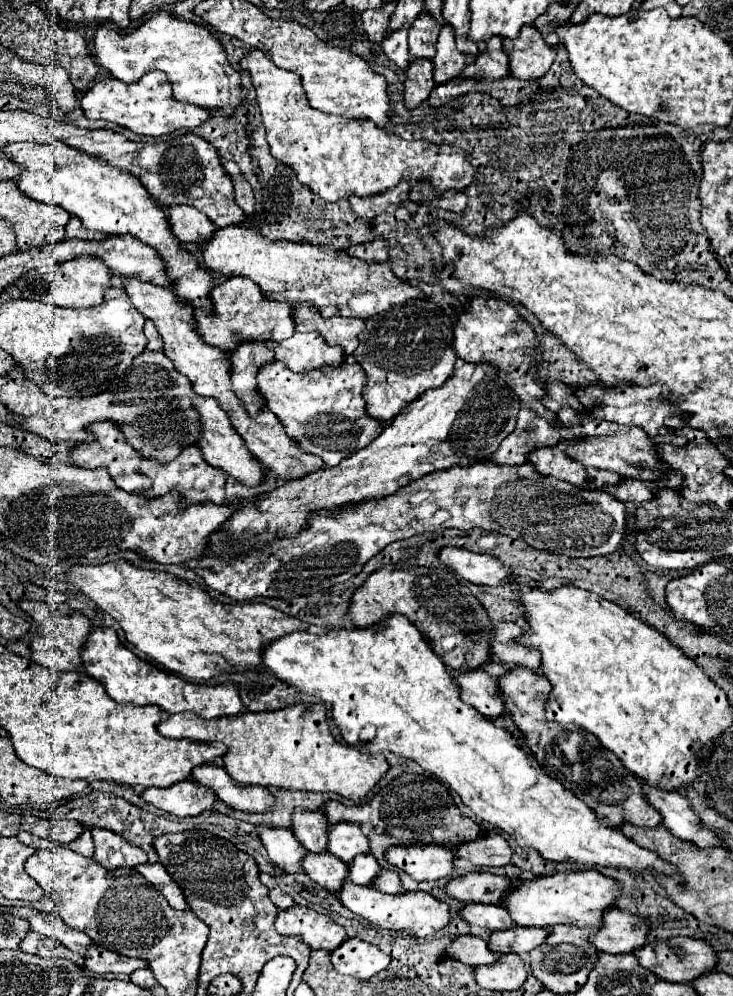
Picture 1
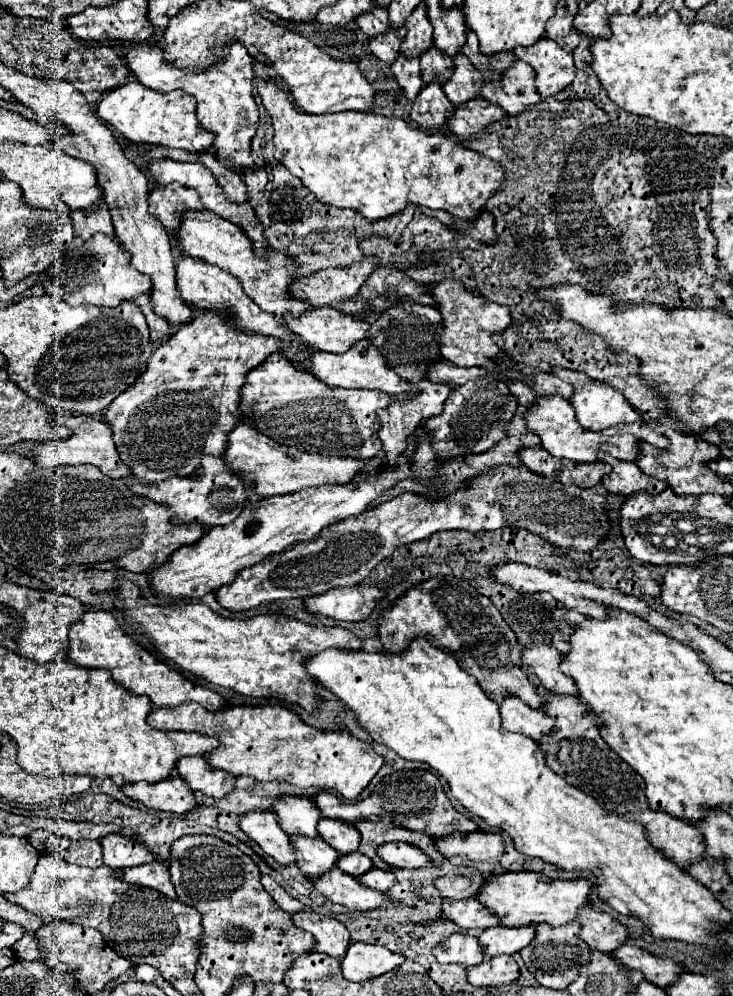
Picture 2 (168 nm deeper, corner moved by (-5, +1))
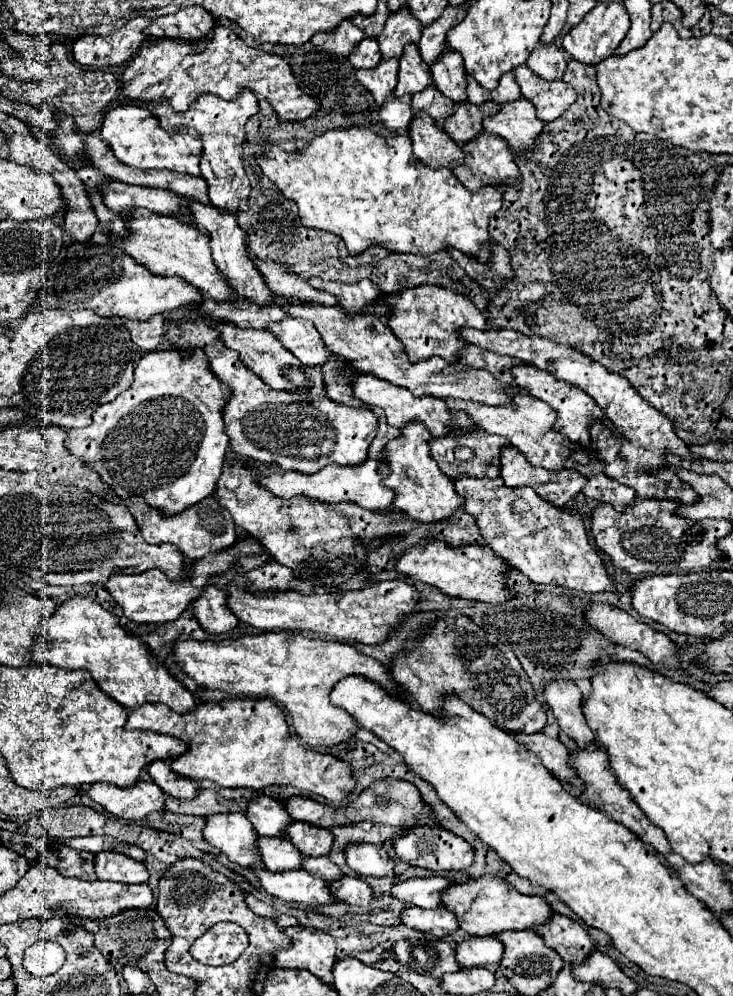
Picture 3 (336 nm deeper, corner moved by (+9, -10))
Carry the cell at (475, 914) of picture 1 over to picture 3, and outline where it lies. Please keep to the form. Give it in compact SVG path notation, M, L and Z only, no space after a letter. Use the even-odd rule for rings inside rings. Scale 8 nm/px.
M407 908L401 914L401 924L425 932L425 934L433 934L437 938L449 936L453 934L459 926L457 926L457 918L447 910L447 908L435 908L435 910L421 910L421 908Z

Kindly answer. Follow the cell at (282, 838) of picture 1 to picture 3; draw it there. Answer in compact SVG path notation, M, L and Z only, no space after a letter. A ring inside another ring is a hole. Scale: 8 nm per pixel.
M227 812L207 816L203 836L211 846L219 848L219 852L223 852L235 864L261 864L255 846L257 834L253 834L253 826L245 814Z

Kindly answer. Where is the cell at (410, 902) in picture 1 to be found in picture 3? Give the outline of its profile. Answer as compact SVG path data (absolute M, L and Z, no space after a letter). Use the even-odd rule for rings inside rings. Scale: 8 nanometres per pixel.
M249 866L255 876L259 878L263 890L275 898L307 904L307 906L321 906L333 904L333 896L329 896L329 884L321 878L311 876L305 870L289 870L289 872L269 872L265 868Z

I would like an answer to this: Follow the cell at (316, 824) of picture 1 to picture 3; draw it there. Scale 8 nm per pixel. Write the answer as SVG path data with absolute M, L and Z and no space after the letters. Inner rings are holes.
M259 794L249 800L245 816L253 824L253 830L259 836L283 836L285 824L289 822L289 814L285 812L285 806L269 798L265 794Z

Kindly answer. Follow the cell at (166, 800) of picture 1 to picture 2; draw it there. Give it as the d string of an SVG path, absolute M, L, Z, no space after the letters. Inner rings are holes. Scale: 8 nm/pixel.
M173 775L171 779L159 783L159 785L147 785L147 783L135 783L135 785L123 785L123 793L139 803L143 803L149 809L159 811L171 811L171 813L191 813L199 807L197 795L191 791L187 781L183 777Z

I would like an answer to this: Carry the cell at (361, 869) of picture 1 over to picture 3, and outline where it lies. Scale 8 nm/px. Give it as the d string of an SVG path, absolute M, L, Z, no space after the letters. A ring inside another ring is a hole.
M307 856L303 858L303 868L315 876L315 878L321 878L325 882L333 882L337 880L337 876L343 876L341 870L327 858L327 856L319 856L319 858L313 858L313 856Z

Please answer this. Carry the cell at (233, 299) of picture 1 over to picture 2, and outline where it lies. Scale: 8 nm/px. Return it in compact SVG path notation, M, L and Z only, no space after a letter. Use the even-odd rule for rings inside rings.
M209 309L209 311L203 311L199 317L195 317L193 321L189 321L187 325L183 325L173 337L169 337L167 341L163 341L155 353L151 355L149 359L149 367L145 369L145 373L139 377L139 381L135 381L135 385L131 385L131 389L123 391L107 409L107 423L111 425L113 429L113 439L115 439L115 445L119 449L119 455L123 457L123 461L131 467L131 471L141 479L141 481L147 481L147 483L159 483L167 477L175 477L175 475L181 475L181 477L187 477L191 473L197 471L197 467L201 465L201 457L203 455L215 455L215 457L221 457L223 455L223 445L227 445L227 433L235 427L235 423L239 421L237 419L237 405L239 405L239 397L241 397L241 387L245 385L245 375L255 367L259 365L263 359L267 359L269 355L273 353L279 353L283 347L283 341L279 337L267 337L267 335L259 335L259 333L245 333L237 327L237 319L229 313L229 317L225 317L225 311L221 313L219 309Z

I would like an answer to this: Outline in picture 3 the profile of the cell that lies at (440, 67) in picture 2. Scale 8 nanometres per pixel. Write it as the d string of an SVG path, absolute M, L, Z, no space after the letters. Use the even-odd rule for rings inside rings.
M429 86L425 92L413 96L413 114L419 116L421 112L431 116L437 124L443 124L453 114L453 102L447 96L441 96L437 88Z

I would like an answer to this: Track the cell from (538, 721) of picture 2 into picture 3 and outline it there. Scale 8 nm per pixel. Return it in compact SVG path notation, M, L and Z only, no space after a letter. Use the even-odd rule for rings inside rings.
M539 732L539 734L515 734L515 740L529 746L529 750L533 750L561 782L567 782L573 788L583 790L583 780L577 780L577 772L569 766L571 758L569 750L557 738L549 738Z

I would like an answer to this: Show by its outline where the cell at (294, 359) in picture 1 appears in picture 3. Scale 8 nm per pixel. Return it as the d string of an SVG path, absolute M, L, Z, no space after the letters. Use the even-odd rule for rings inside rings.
M353 374L353 394L357 400L365 402L365 404L373 404L373 406L379 406L385 410L385 416L387 416L387 424L393 426L393 428L405 428L409 422L421 422L433 438L439 438L439 436L445 436L449 432L451 426L451 414L445 406L445 400L441 398L435 398L435 396L413 396L409 390L401 388L401 386L395 386L391 382L385 382L373 374Z

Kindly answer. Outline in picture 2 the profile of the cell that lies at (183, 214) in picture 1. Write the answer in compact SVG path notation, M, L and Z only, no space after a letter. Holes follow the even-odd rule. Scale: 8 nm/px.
M155 185L151 189L151 213L155 213L165 229L177 231L187 207L203 211L199 197L187 197L187 193L191 193L191 189L183 185Z

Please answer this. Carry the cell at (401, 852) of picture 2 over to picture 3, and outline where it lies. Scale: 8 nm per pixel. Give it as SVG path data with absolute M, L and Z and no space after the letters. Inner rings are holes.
M349 842L345 846L345 860L359 876L387 876L393 874L393 862L379 844Z

